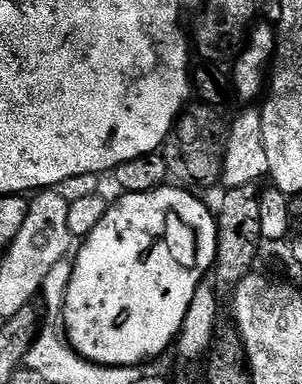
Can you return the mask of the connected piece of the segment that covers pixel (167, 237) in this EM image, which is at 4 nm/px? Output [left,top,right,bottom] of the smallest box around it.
[64,187,218,366]

